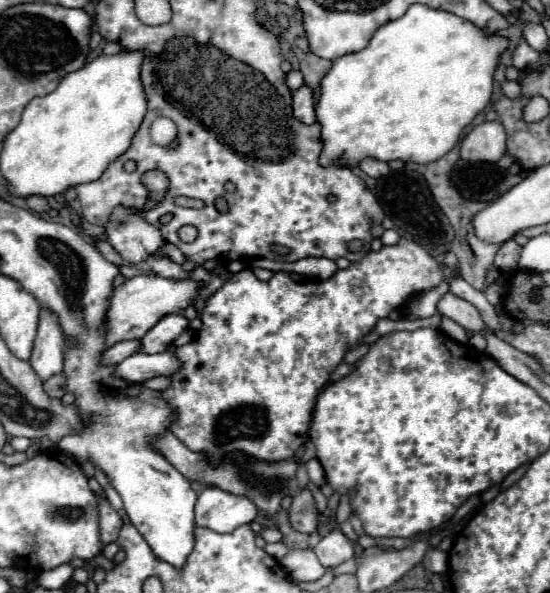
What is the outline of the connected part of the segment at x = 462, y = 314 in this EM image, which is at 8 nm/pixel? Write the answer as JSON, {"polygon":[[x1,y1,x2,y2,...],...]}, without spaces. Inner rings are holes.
{"polygon":[[445,293,445,295,439,299,437,311,439,311,441,315,453,319,455,323,459,323,461,327,465,327,465,329,471,331,471,333,473,333,473,331,485,331,485,325,483,325,483,321,481,321,479,311,477,311,471,303,459,299,459,297,453,295,453,293]]}

